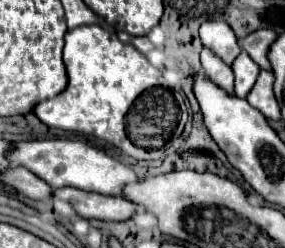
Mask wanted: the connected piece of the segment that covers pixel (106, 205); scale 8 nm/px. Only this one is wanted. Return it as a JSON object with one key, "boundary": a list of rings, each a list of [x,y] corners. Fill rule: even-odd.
{"boundary":[[[59,188],[55,190],[55,198],[71,202],[77,214],[83,218],[125,222],[133,218],[137,210],[137,204],[125,200],[123,196],[101,196],[97,192],[85,192],[77,188]]]}

